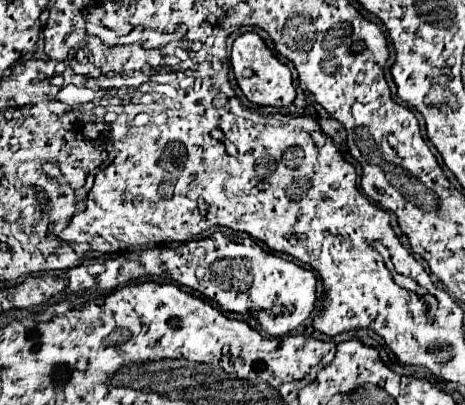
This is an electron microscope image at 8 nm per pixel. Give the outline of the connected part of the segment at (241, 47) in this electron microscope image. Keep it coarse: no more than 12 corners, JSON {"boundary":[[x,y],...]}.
{"boundary":[[259,34],[233,42],[231,68],[249,102],[285,108],[291,70]]}

